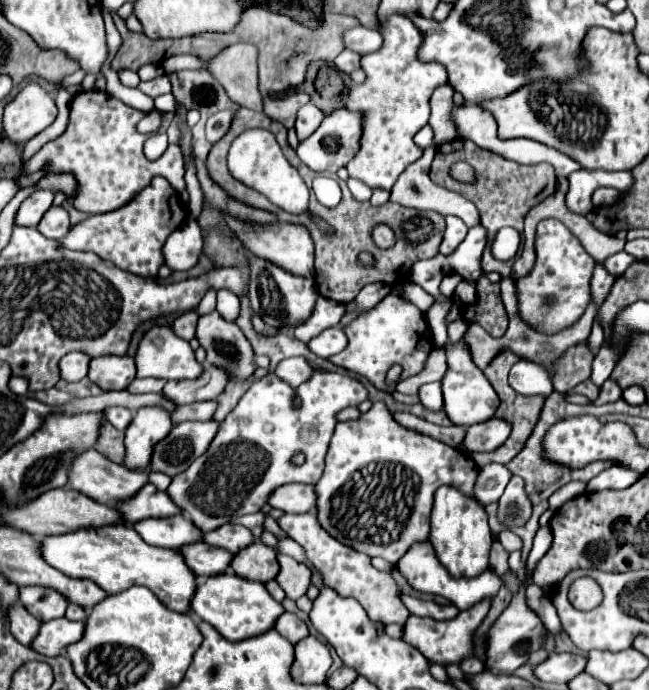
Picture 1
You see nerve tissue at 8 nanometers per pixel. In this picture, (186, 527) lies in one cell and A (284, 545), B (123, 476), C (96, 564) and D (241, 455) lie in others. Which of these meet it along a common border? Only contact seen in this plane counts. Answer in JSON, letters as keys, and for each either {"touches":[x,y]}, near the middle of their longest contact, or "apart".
{"A":"apart","B":"apart","C":{"touches":[152,544]},"D":{"touches":[194,523]}}

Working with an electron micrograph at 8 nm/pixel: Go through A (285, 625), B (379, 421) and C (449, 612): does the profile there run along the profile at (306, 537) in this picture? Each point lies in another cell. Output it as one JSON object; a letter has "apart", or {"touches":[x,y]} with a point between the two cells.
{"A":"apart","B":{"touches":[337,539]},"C":{"touches":[403,603]}}

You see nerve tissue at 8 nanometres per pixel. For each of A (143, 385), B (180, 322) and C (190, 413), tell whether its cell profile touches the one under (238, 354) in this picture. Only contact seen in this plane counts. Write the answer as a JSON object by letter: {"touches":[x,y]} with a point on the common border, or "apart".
{"A":"apart","B":{"touches":[196,326]},"C":"apart"}

